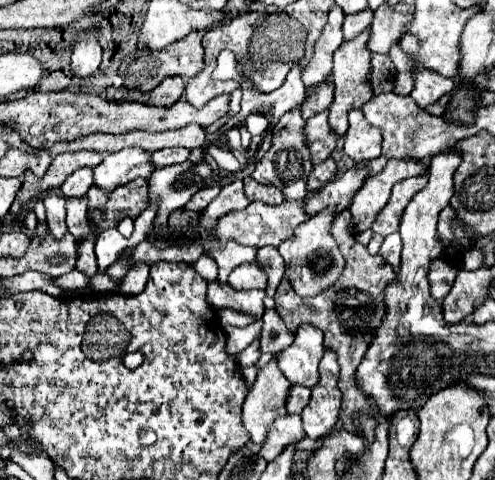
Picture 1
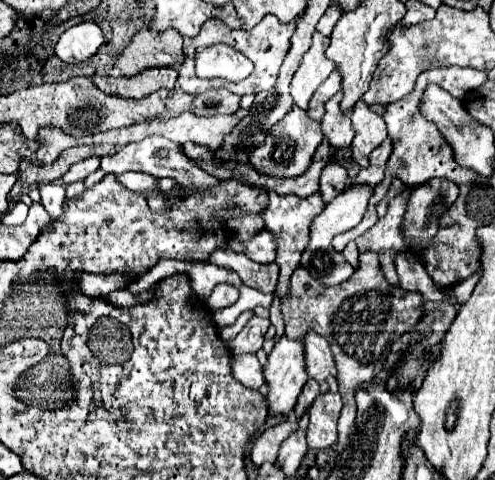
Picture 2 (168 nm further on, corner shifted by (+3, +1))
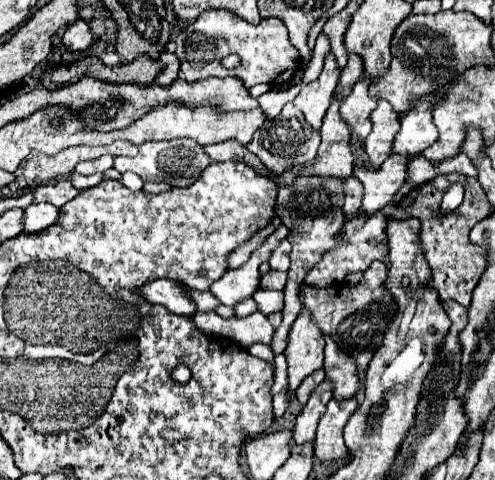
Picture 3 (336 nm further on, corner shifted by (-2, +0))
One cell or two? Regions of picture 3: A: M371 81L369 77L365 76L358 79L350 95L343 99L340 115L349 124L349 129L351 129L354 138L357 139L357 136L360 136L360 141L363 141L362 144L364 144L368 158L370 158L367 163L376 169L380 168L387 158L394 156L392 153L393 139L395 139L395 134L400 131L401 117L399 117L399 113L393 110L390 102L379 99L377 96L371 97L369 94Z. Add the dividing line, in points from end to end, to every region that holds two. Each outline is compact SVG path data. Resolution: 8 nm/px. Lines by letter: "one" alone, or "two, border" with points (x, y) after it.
A: two, border (379, 99), (370, 115), (371, 129), (363, 140)

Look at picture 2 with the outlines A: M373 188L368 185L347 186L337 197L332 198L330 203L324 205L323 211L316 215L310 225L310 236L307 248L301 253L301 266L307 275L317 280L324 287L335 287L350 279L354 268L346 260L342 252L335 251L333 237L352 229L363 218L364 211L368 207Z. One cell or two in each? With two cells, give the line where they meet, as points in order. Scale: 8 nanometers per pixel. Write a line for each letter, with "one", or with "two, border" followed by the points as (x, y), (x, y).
A: one

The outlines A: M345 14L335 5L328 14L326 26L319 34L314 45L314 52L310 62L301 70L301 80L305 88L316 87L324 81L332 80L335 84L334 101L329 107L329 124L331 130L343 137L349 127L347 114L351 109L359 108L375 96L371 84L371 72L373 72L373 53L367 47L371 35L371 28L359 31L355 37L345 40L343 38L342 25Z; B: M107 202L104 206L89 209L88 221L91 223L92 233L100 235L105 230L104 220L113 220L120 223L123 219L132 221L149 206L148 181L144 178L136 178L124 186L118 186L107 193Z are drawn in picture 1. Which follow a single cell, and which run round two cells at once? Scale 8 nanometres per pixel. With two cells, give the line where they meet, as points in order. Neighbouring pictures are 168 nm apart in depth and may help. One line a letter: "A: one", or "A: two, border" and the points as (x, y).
A: two, border (345, 40), (333, 51), (330, 79)
B: one

